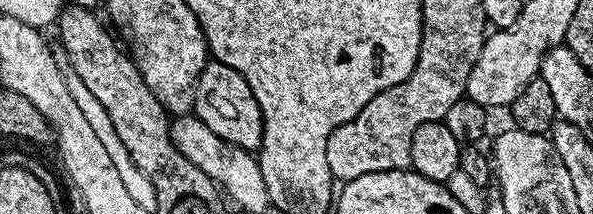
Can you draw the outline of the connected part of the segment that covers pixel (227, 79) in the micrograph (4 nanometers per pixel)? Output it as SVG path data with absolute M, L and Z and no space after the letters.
M216 62L206 63L193 90L192 114L228 145L246 150L257 150L261 147L263 122L259 102L255 102L255 94L251 94L247 78L243 78L243 74L239 74L239 70L231 66Z

